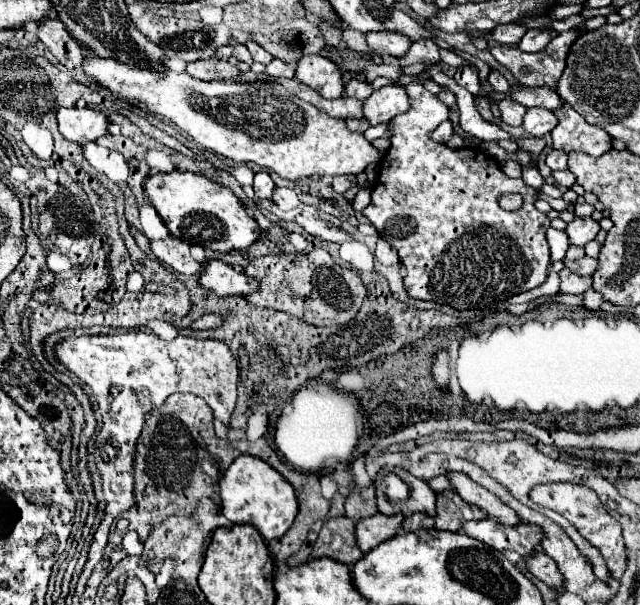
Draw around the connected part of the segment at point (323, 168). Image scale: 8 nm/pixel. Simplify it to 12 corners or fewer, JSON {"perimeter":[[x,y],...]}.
{"perimeter":[[81,69],[203,149],[283,179],[359,175],[363,133],[275,83]]}

